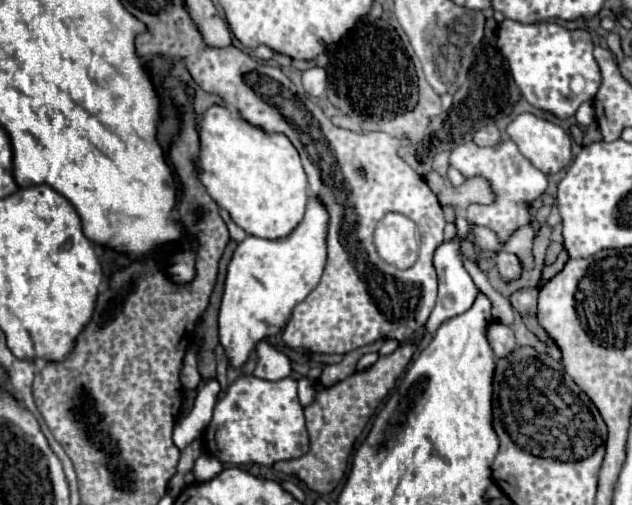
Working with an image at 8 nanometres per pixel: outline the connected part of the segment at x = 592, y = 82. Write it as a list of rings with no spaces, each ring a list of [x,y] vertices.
[[[505,19],[497,29],[497,47],[507,57],[521,95],[533,107],[551,113],[557,119],[573,117],[579,105],[593,101],[599,89],[601,73],[593,57],[593,37],[587,29],[565,29],[549,21],[523,25],[519,21]]]

